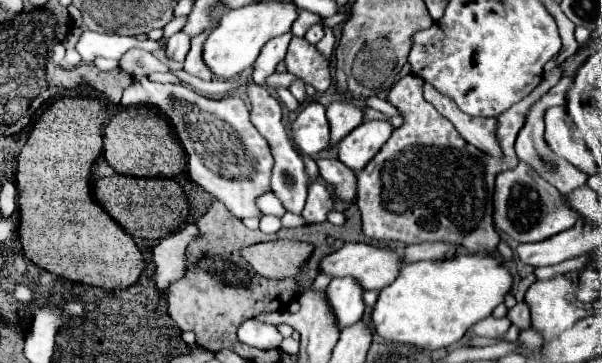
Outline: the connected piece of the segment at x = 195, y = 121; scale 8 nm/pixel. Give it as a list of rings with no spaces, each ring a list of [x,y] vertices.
[[[134,77],[134,83],[122,95],[122,107],[134,105],[154,105],[170,121],[186,151],[188,175],[194,183],[220,199],[238,219],[260,215],[254,199],[270,189],[274,159],[266,139],[252,125],[250,111],[242,99],[226,97],[214,101],[198,95],[186,85],[154,83],[146,77]]]

